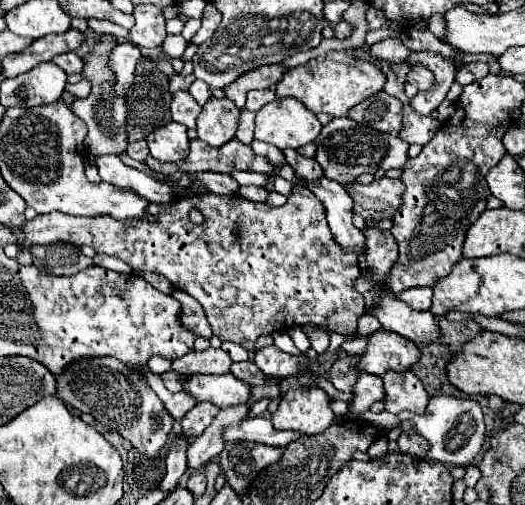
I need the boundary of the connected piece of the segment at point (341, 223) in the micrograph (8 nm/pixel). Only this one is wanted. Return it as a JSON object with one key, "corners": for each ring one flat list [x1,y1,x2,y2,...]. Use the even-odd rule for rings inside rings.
{"corners":[[320,179,318,183,308,183,308,189,326,207,326,217,330,231,342,251,352,251,358,255,360,267,364,269,364,243,366,237,352,223,352,197,346,189,330,179]]}

